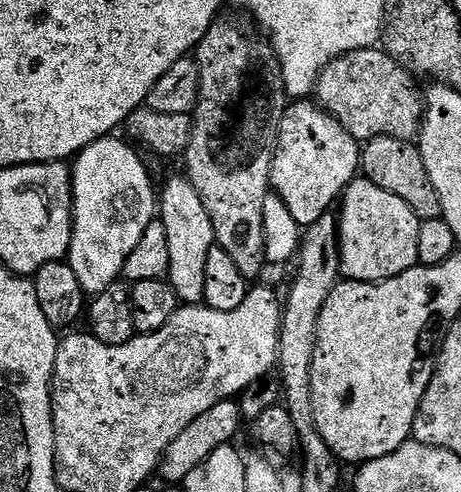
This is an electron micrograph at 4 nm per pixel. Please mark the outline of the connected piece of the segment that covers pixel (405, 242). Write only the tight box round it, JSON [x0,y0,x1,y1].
[340,178,421,284]

